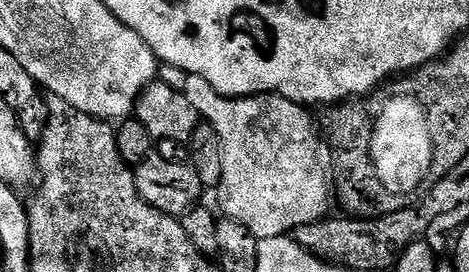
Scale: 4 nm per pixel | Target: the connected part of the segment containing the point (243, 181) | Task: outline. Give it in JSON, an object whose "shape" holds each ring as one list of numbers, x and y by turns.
{"shape":[[189,74,183,94,197,108,200,119,212,126,223,141,223,175,217,188,218,209,228,219,244,225,258,240,282,238,305,224,328,217,333,202,333,166,325,142,315,131,315,122,299,103,280,94,253,94,249,98,226,98,211,87,209,80]]}

